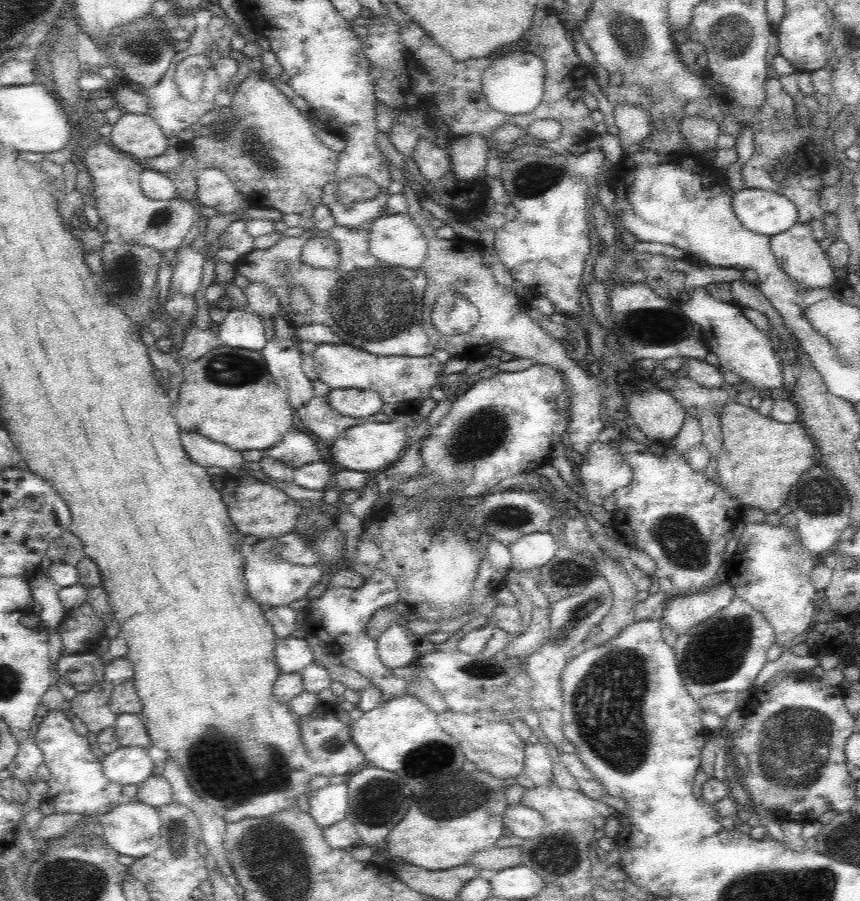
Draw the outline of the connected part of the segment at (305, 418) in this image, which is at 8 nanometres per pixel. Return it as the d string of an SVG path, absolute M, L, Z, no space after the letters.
M315 396L296 409L302 424L316 434L319 442L333 442L340 432L364 422L364 418L345 417L328 405L327 396Z

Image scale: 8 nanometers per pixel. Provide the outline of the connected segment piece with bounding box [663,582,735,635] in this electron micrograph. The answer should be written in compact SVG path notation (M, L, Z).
M728 582L711 584L706 590L688 596L676 596L664 606L664 623L677 635L711 618L735 598L735 590Z

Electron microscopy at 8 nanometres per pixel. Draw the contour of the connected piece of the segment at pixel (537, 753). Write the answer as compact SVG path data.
M527 739L522 772L516 776L517 783L524 788L534 788L553 782L552 773L555 756L550 746Z

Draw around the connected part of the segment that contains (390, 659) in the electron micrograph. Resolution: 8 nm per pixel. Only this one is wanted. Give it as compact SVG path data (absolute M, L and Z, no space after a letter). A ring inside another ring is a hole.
M397 626L386 629L377 638L377 653L379 654L379 659L386 669L397 669L399 667L410 667L415 664L414 658L420 658L416 656L418 652L416 651L416 641L412 641L407 636L407 629L400 628Z

